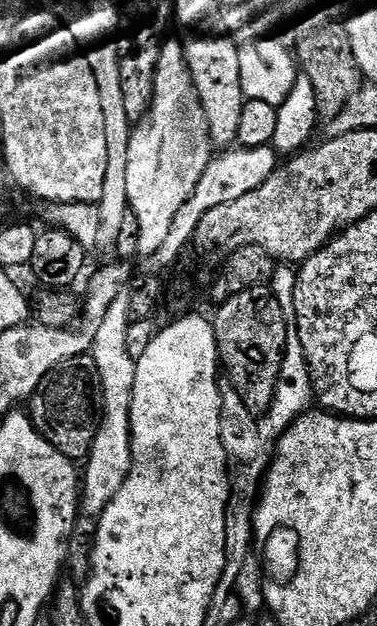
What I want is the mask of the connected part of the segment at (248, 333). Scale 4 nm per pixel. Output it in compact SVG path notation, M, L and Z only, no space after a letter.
M241 296L219 303L217 310L220 311L214 317L214 325L222 370L225 375L228 373L227 381L238 392L238 396L242 396L242 404L246 404L252 414L264 416L272 409L276 395L276 385L282 372L284 345L290 337L290 318L284 315L284 306L278 299L260 297L264 296Z

